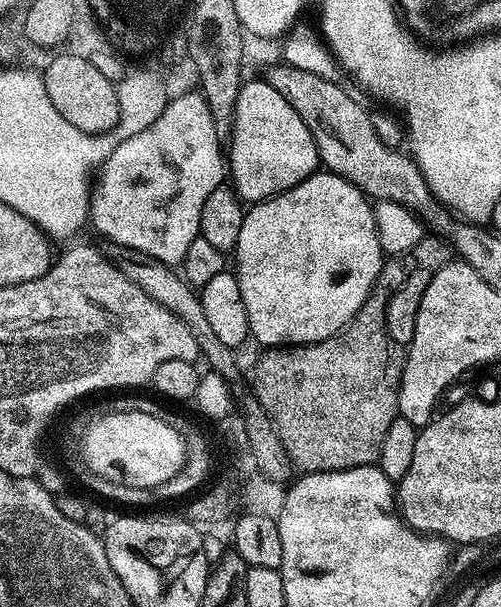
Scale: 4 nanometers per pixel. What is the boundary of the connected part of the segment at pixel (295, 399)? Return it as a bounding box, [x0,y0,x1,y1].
[252,258,409,474]

